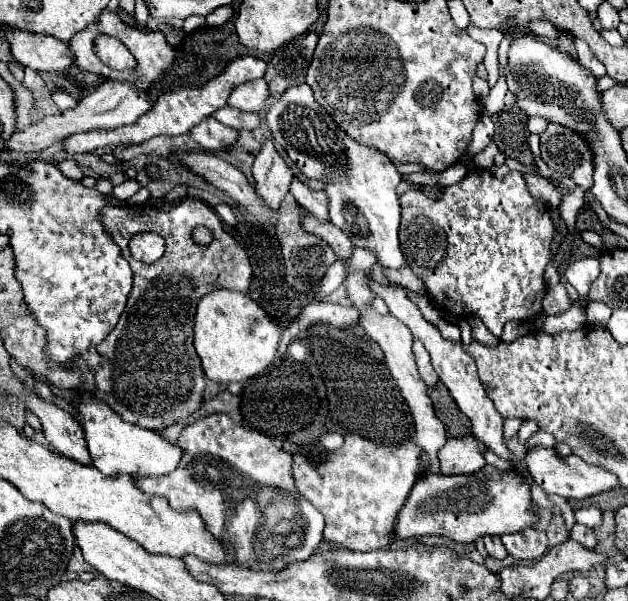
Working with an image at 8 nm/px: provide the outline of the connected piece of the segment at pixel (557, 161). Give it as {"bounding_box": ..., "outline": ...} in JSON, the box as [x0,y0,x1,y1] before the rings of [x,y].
{"bounding_box":[540,124,594,190],"outline":[[[548,124],[540,134],[540,150],[548,168],[574,180],[584,190],[592,188],[594,152],[580,134],[560,124]]]}

